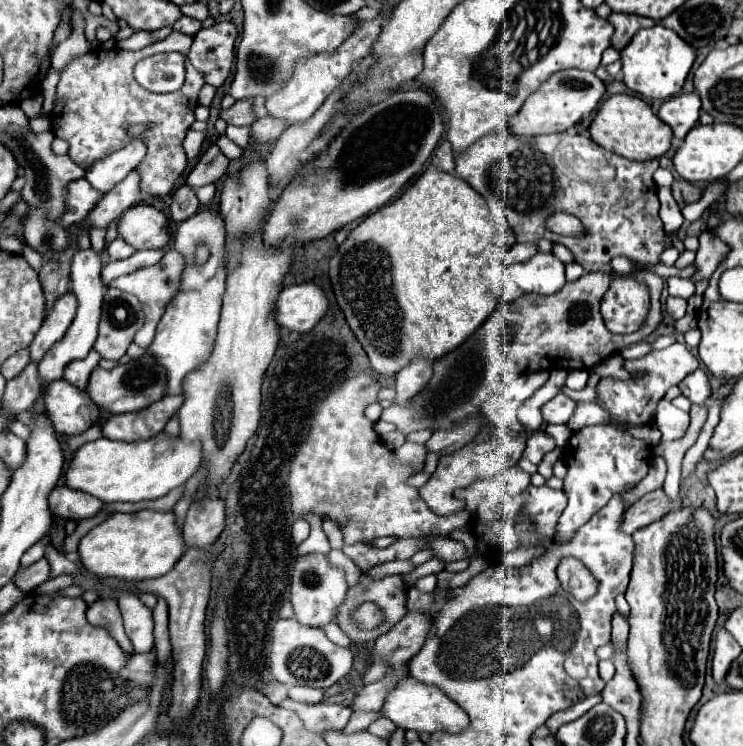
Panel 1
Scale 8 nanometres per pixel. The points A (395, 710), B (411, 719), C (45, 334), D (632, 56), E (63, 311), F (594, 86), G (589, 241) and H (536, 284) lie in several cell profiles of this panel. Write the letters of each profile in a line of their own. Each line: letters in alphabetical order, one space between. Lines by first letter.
A B
C E
D
F
G
H

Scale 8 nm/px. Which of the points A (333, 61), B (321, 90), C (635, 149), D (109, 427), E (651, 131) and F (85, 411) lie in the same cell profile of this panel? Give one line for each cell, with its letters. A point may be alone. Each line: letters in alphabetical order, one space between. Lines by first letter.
A B
C E
D
F

